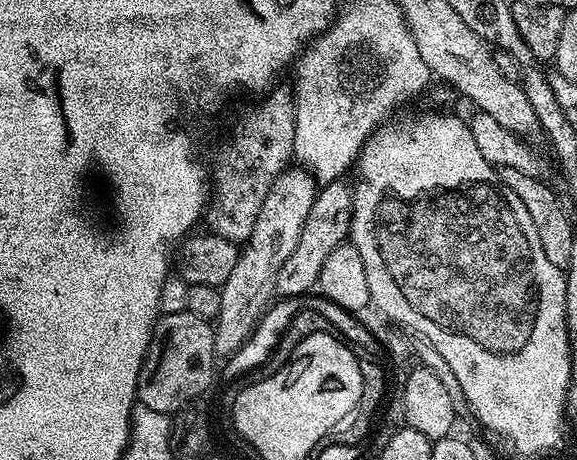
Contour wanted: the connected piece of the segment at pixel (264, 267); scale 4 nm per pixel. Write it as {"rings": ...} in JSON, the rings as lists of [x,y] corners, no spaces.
{"rings":[[[299,166],[288,167],[275,179],[273,186],[269,186],[269,194],[265,194],[261,214],[257,214],[257,222],[253,222],[253,234],[242,245],[236,266],[231,270],[228,280],[219,288],[221,314],[213,321],[216,357],[228,358],[234,355],[249,339],[263,313],[272,303],[275,279],[281,266],[285,266],[285,261],[289,259],[289,254],[297,250],[299,235],[305,226],[305,218],[309,218],[316,191],[315,177]]]}

